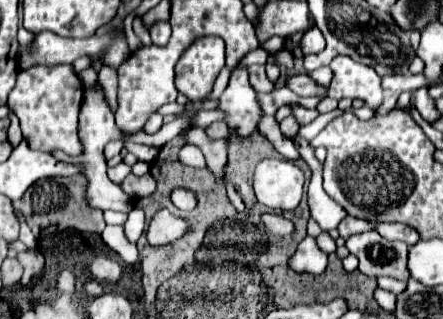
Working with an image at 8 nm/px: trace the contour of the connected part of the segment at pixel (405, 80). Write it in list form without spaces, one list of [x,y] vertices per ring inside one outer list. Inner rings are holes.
[[[387,75],[383,77],[383,107],[379,107],[379,111],[373,111],[375,117],[379,115],[385,115],[389,113],[395,103],[397,103],[397,97],[403,93],[403,91],[415,91],[419,87],[425,87],[427,85],[427,79],[423,75]]]

